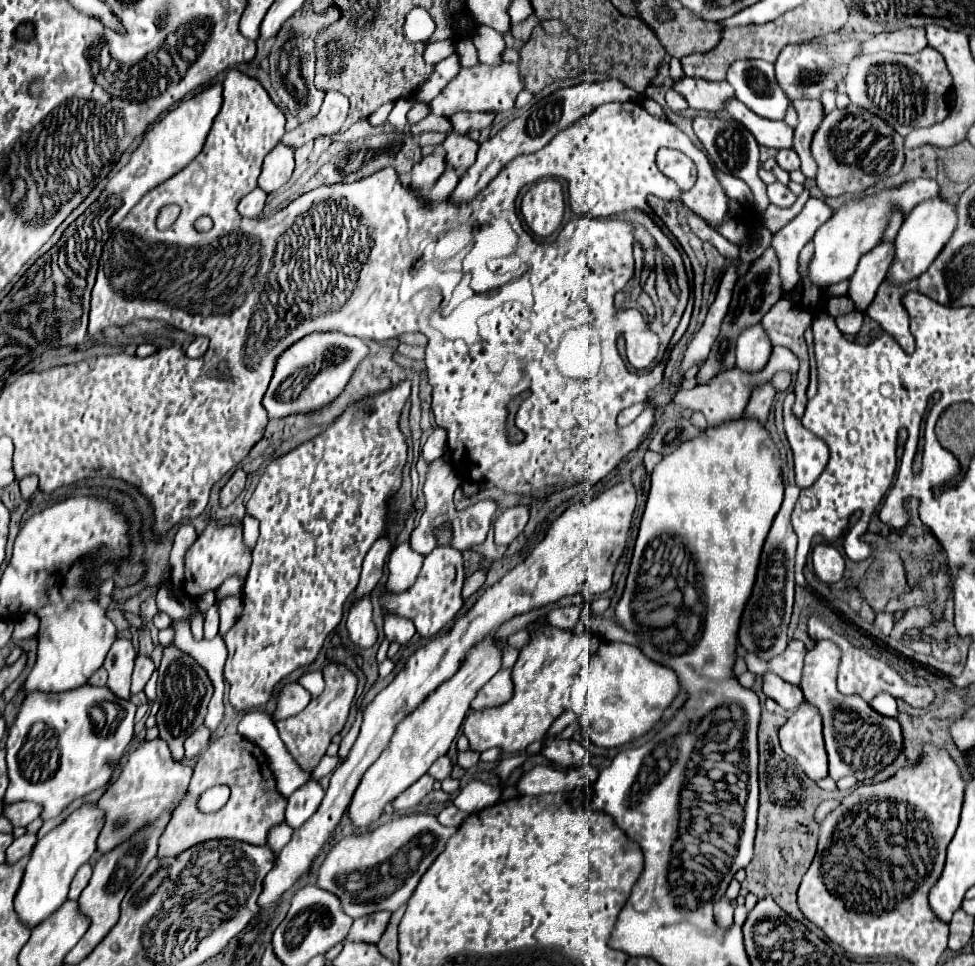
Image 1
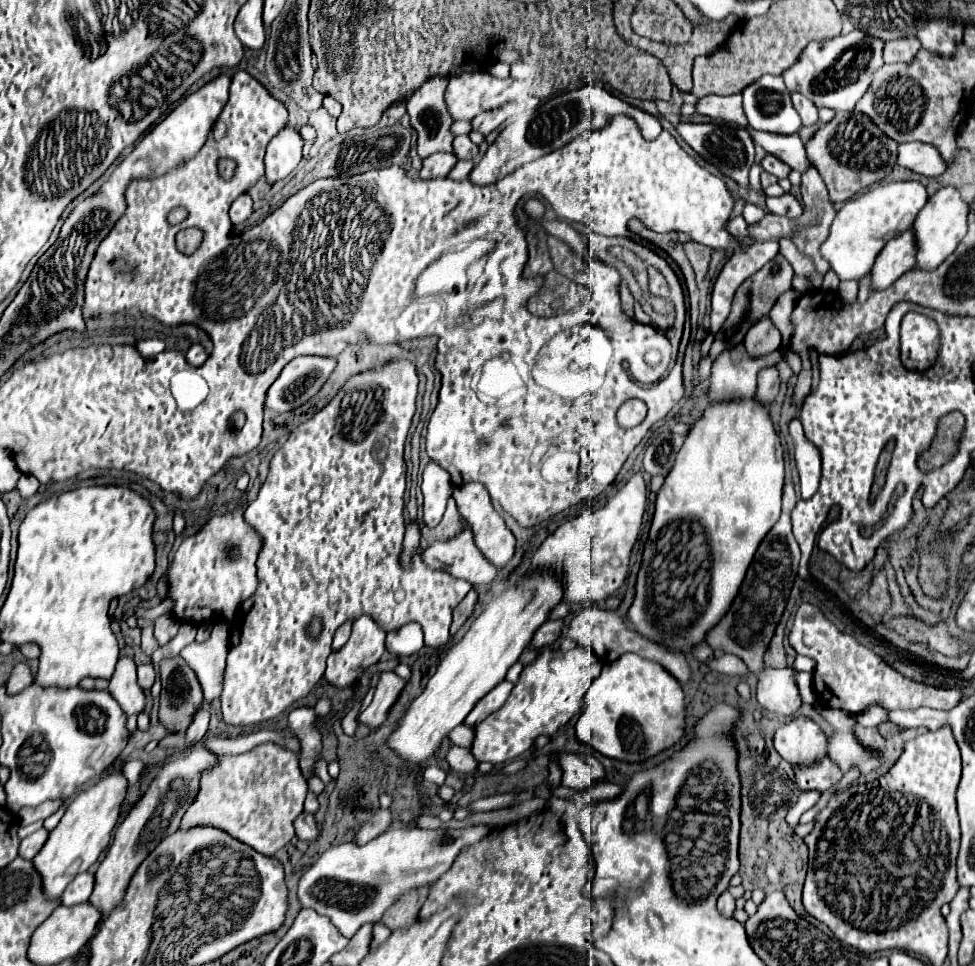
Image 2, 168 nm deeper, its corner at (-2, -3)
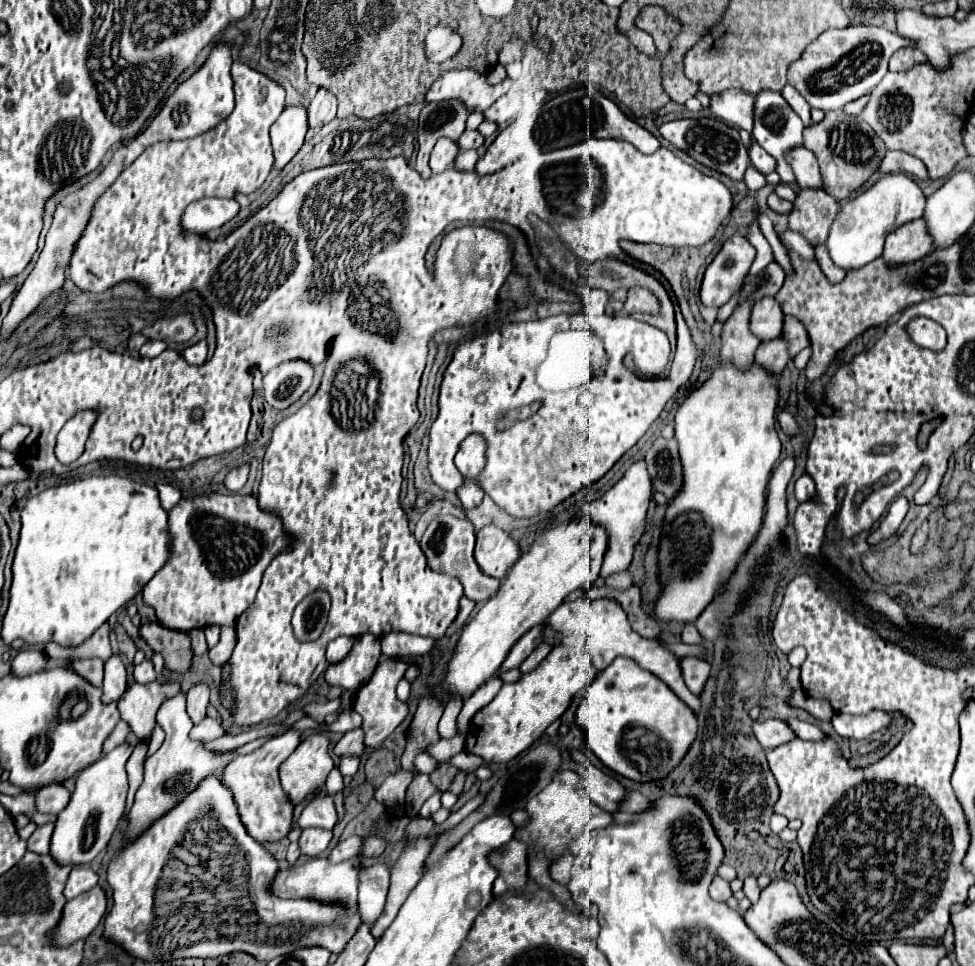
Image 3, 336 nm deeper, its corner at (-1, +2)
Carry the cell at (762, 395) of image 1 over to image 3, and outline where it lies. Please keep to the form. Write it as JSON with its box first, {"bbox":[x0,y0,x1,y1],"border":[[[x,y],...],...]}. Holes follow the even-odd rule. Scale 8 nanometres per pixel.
{"bbox":[755,335,789,375],"border":[[[779,335],[777,339],[761,341],[761,347],[759,347],[757,353],[755,353],[755,361],[761,363],[765,369],[773,371],[775,375],[781,375],[781,371],[785,369],[787,361],[789,361],[785,337]]]}

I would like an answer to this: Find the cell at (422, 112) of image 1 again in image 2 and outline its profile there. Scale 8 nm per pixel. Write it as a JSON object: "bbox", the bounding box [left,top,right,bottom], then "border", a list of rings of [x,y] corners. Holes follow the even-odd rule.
{"bbox":[406,78,452,158],"border":[[[434,78],[422,84],[406,102],[410,126],[418,134],[418,154],[426,158],[434,152],[452,152],[452,118],[444,104],[442,86],[432,88]]]}

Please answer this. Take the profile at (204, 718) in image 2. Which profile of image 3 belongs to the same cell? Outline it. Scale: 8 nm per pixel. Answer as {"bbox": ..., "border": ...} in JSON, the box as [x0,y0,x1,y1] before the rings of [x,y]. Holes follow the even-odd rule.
{"bbox":[187,683,209,723],"border":[[[195,683],[187,691],[187,713],[193,719],[193,723],[199,723],[205,719],[207,703],[209,703],[209,685],[207,683]]]}

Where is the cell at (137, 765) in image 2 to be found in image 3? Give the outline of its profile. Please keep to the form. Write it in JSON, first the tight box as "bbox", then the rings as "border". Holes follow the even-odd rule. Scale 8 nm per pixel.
{"bbox":[189,717,225,743],"border":[[[205,717],[201,723],[193,725],[191,733],[189,733],[191,739],[203,741],[203,743],[213,741],[213,739],[217,739],[221,735],[225,735],[225,729],[221,727],[221,723],[217,719],[211,719],[211,717]]]}

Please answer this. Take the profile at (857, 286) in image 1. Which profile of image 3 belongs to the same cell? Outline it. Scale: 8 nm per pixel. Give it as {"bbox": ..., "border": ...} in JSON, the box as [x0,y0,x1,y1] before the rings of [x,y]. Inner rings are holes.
{"bbox":[883,219,933,265],"border":[[[917,219],[913,223],[907,223],[907,225],[895,229],[887,237],[883,259],[889,265],[913,263],[913,261],[925,257],[931,249],[933,249],[933,239],[929,235],[927,223],[923,219]]]}

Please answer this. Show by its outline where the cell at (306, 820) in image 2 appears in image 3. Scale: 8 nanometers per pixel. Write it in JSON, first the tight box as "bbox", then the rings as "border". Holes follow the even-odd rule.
{"bbox":[299,829,331,857],"border":[[[303,829],[299,837],[299,849],[307,857],[319,857],[321,853],[327,851],[327,845],[331,841],[331,831],[325,829]]]}

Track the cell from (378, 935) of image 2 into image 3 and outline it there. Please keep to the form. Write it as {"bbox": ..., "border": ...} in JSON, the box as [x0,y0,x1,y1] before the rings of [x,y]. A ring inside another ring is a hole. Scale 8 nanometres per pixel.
{"bbox":[359,863,389,925],"border":[[[373,863],[371,867],[363,867],[359,871],[359,913],[361,919],[373,925],[373,921],[381,915],[385,897],[389,889],[389,867],[385,863]]]}

